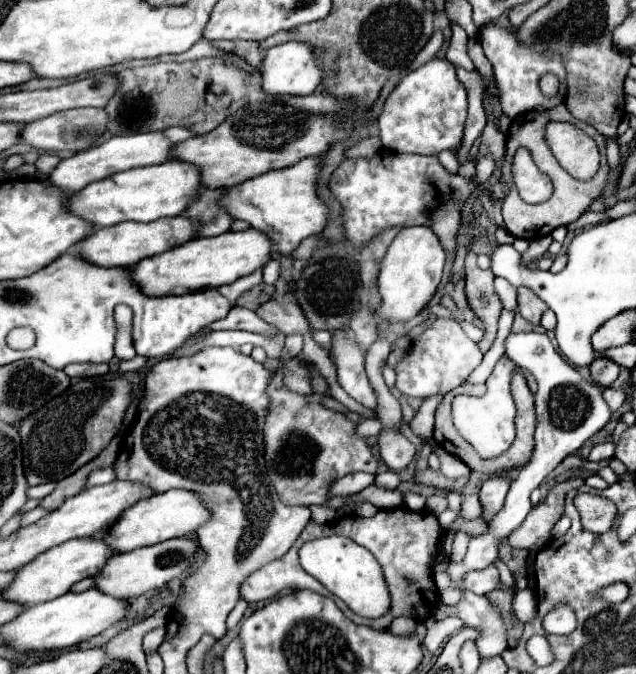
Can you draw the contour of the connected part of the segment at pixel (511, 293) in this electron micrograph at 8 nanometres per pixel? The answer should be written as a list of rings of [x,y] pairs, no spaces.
[[[496,278],[496,292],[498,292],[504,308],[516,312],[516,288],[510,286],[504,278]]]

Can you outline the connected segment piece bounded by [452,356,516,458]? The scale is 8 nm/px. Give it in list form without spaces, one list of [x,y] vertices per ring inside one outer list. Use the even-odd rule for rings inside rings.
[[[506,356],[498,360],[490,380],[486,382],[488,390],[480,398],[470,398],[470,396],[456,396],[452,402],[452,420],[456,430],[476,448],[476,452],[482,458],[492,458],[502,454],[514,440],[514,400],[510,396],[510,376],[516,370],[516,364],[510,362]]]

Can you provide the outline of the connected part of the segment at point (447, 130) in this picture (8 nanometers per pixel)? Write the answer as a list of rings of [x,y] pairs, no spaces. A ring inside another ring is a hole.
[[[430,60],[406,74],[386,98],[378,118],[378,130],[382,146],[388,150],[414,154],[440,154],[442,150],[450,150],[456,154],[462,146],[466,118],[466,90],[458,82],[454,66],[448,60]]]

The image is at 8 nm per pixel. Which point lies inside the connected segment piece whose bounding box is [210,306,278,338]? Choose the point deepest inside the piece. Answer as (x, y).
(238, 318)

